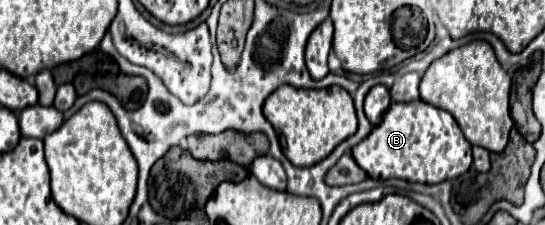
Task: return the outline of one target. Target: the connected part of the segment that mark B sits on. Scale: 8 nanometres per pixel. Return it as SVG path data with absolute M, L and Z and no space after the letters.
M423 100L397 104L393 102L379 126L353 148L355 162L369 178L387 180L403 178L409 182L439 184L453 180L471 168L471 144L463 136L457 120Z

